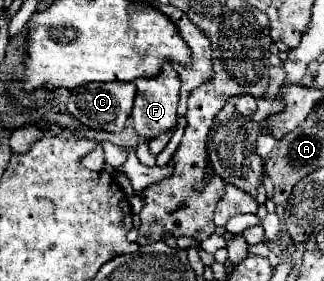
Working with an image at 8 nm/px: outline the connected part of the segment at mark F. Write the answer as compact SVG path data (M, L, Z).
M166 64L156 80L134 80L136 84L136 100L132 108L132 124L136 132L144 138L158 138L172 130L176 126L176 106L178 106L178 96L180 96L180 76L178 72Z

